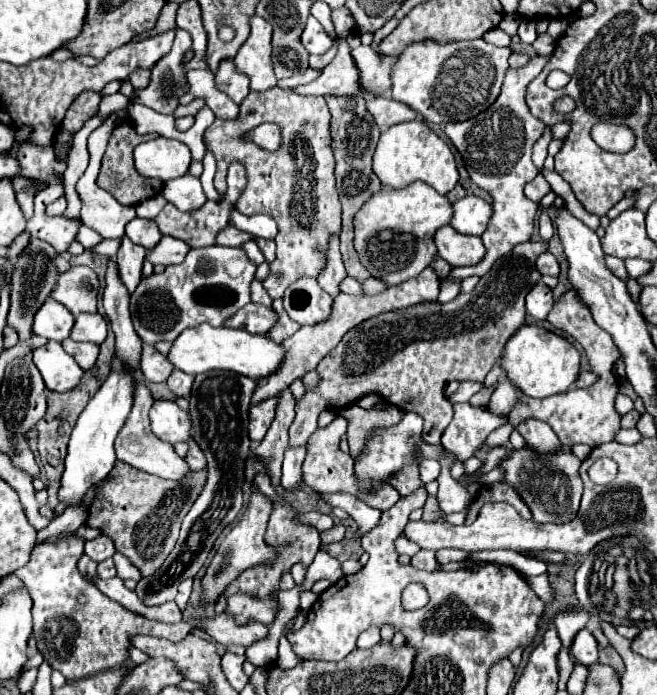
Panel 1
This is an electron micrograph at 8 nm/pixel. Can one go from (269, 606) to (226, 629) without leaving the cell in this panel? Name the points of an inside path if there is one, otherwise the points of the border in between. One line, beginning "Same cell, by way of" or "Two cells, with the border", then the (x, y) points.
Two cells, with the border (223, 614), (232, 617), (233, 621), (235, 622), (235, 625), (238, 625), (239, 627), (246, 627), (254, 622), (259, 622), (269, 626)

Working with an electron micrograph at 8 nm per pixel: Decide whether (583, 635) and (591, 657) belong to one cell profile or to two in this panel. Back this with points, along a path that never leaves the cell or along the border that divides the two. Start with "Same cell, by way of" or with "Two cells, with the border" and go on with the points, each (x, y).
Same cell, by way of (586, 658)

